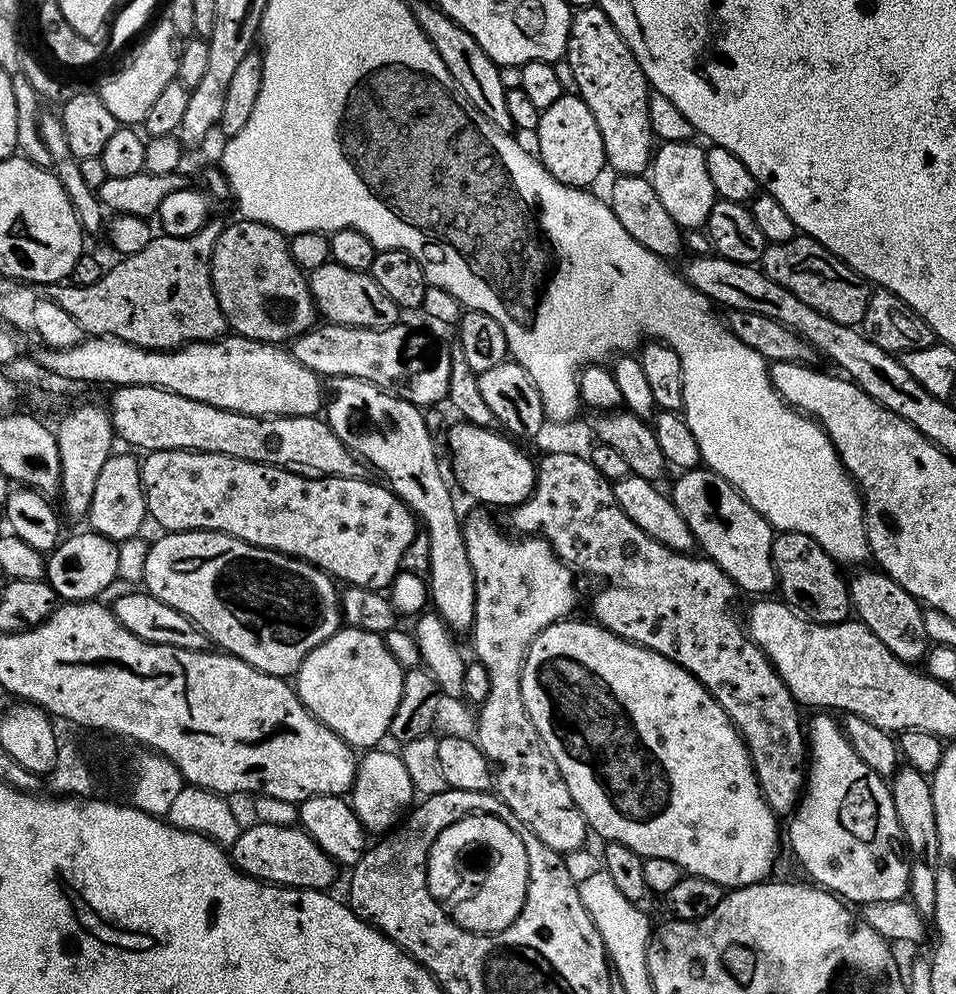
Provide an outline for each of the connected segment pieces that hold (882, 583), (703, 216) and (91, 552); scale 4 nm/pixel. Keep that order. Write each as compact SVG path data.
M860 572L856 577L851 577L848 593L852 599L852 607L860 623L865 624L870 631L895 654L902 663L916 666L927 657L930 651L930 641L926 622L924 621L925 609L920 601L915 600L894 578L885 572Z
M696 142L661 143L655 149L650 165L650 179L654 194L658 194L662 206L670 213L670 218L680 225L681 229L703 229L710 218L710 210L717 202L714 185L706 170L705 149L699 148Z
M85 530L81 536L72 536L61 539L60 543L47 553L46 556L46 579L56 591L57 597L64 602L75 602L77 600L96 600L112 583L118 580L118 554L119 550L113 541L107 540L105 536L99 536L97 532Z

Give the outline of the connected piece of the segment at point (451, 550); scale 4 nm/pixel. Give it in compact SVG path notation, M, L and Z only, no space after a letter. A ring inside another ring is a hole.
M333 376L327 381L326 392L332 397L326 400L326 419L329 426L342 438L342 442L355 452L365 464L376 468L385 476L387 487L393 494L412 511L417 517L422 528L429 532L430 536L430 562L427 570L427 588L431 607L434 609L440 621L448 627L453 634L471 633L474 622L474 602L476 591L474 590L474 570L470 570L470 558L466 554L466 542L462 527L461 513L456 513L456 504L452 501L452 492L440 473L440 460L436 457L436 444L428 433L428 424L417 405L406 402L402 398L392 395L391 392L383 392L378 386L374 386L365 380L350 378L349 376Z

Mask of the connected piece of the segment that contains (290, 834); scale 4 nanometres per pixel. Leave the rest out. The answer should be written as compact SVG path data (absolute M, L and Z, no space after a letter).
M252 822L238 834L238 838L230 846L233 864L239 872L262 880L265 884L280 884L283 888L331 889L336 880L338 865L335 860L296 824L278 826L277 824L261 824Z

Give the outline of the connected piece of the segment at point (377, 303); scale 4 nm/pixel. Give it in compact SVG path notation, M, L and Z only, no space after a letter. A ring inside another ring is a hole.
M329 262L318 266L308 276L308 289L312 291L317 313L329 324L341 324L347 328L389 328L402 316L402 309L390 302L382 286L378 286L368 272Z

